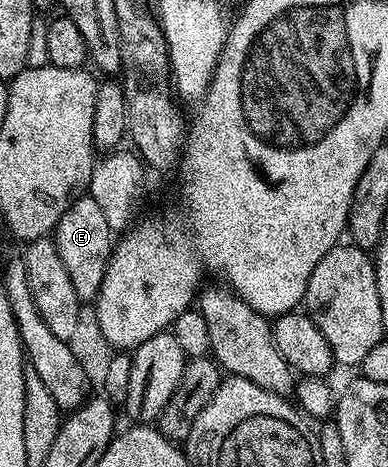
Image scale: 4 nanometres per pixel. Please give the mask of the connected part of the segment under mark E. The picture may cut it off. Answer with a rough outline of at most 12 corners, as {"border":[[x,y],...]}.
{"border":[[87,193],[58,221],[54,242],[81,304],[102,289],[114,246]]}

